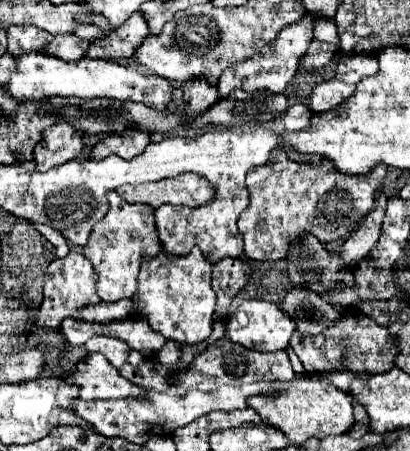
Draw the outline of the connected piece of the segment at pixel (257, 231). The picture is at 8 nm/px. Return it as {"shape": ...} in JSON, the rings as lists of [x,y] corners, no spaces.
{"shape":[[[275,148],[271,160],[265,166],[253,168],[247,174],[247,190],[251,204],[243,210],[239,218],[239,230],[243,234],[245,254],[249,254],[251,260],[281,260],[287,256],[291,242],[301,240],[307,234],[315,236],[321,244],[339,240],[343,234],[347,234],[349,226],[353,226],[357,220],[363,220],[373,210],[375,196],[381,190],[385,172],[387,166],[381,162],[369,174],[341,174],[339,170],[335,170],[329,158],[323,158],[319,164],[303,164],[303,162],[293,162],[283,148]]]}

